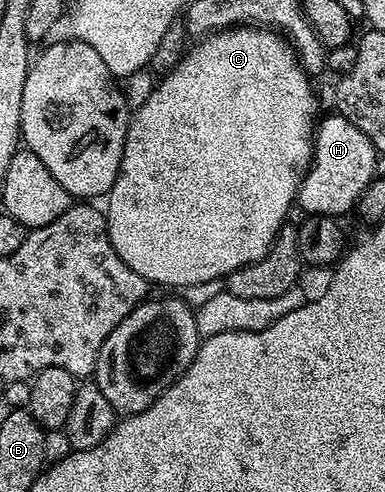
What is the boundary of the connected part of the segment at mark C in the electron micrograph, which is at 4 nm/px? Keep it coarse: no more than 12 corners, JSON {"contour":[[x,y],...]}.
{"contour":[[210,33],[130,116],[104,210],[154,286],[263,259],[314,82]]}

